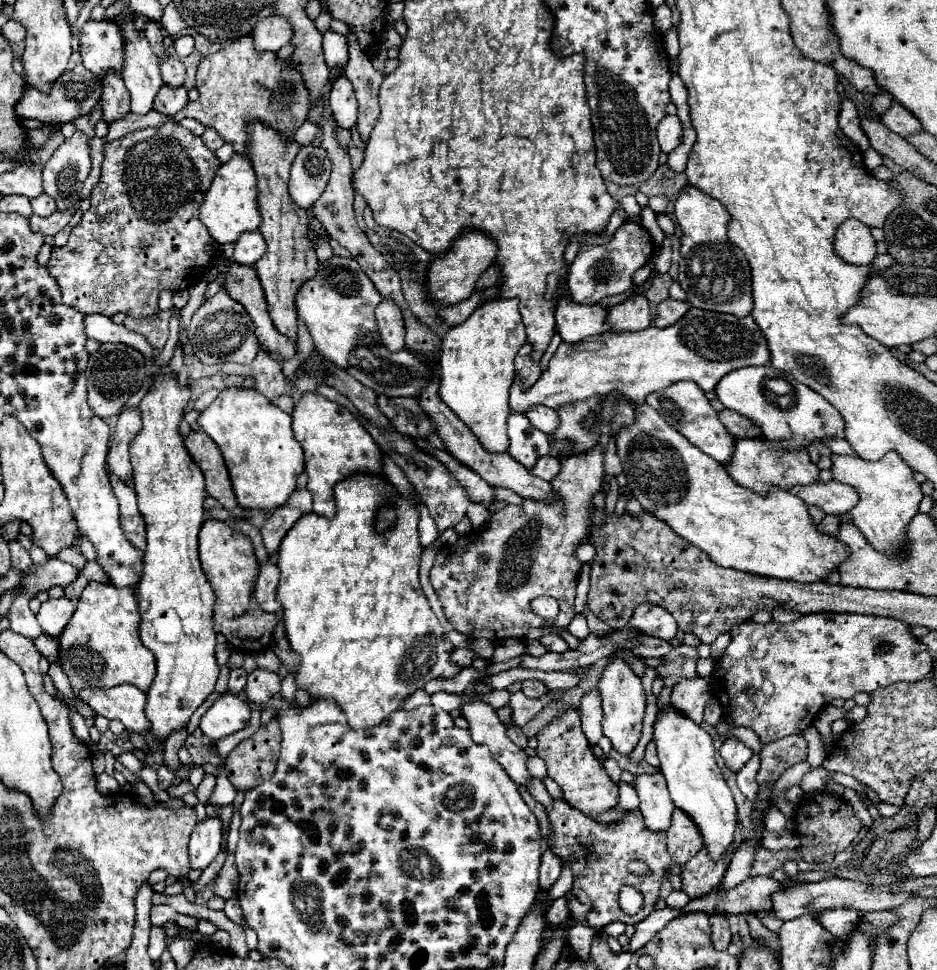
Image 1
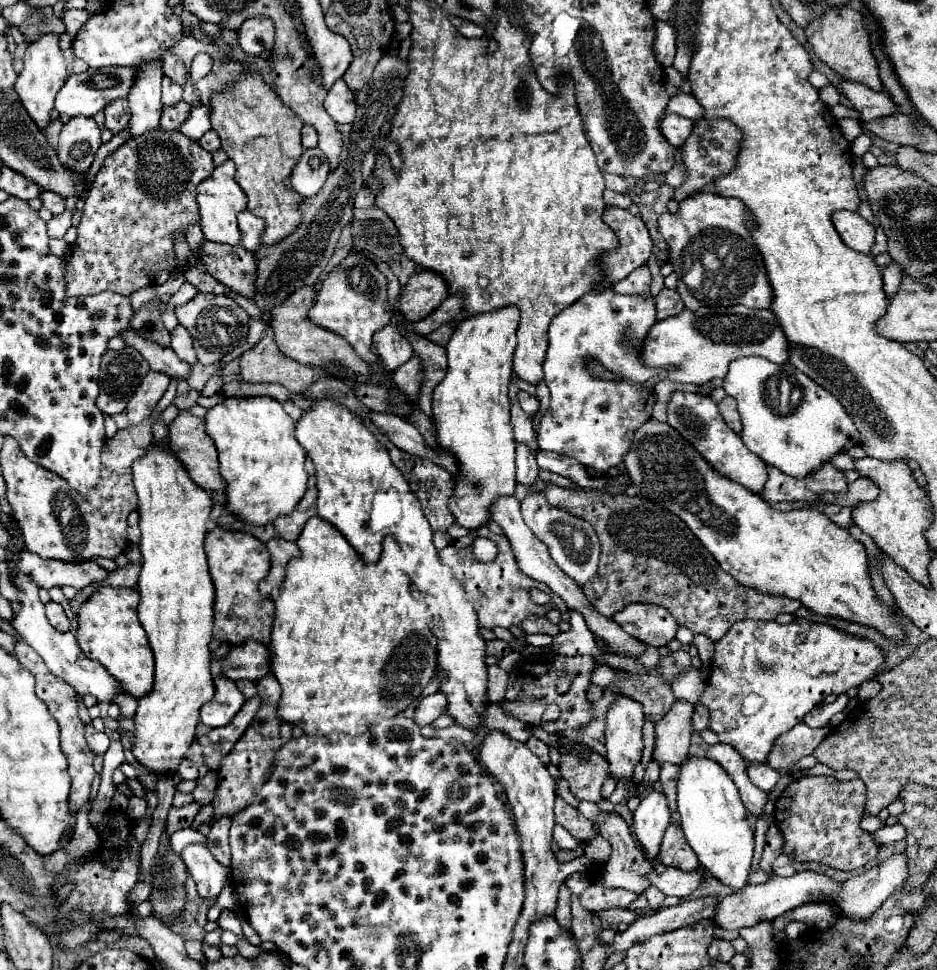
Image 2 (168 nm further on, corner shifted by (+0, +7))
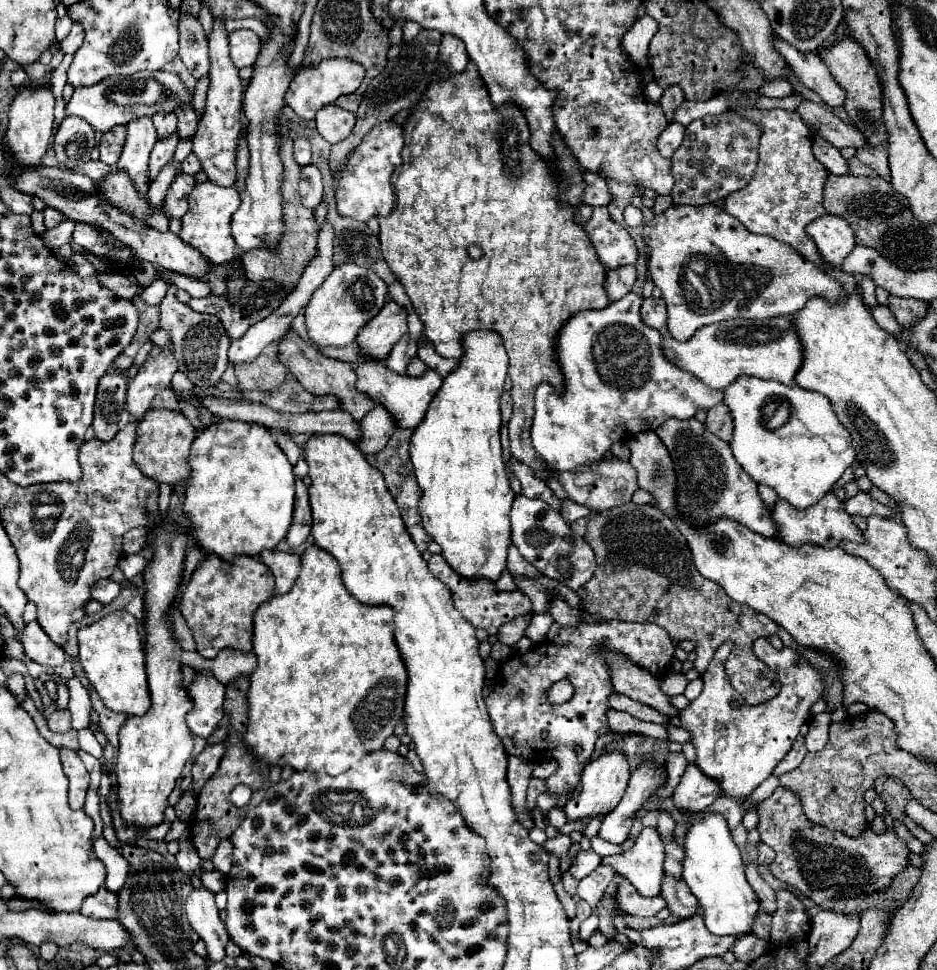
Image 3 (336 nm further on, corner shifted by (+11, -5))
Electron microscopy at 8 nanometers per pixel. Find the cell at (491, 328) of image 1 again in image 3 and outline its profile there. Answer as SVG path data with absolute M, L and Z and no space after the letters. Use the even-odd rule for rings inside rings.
M481 330L469 332L461 338L463 356L453 372L443 378L441 388L433 396L423 422L415 428L411 438L411 462L417 474L417 482L423 490L419 512L425 530L443 548L445 560L465 578L489 578L497 580L505 568L509 538L509 510L513 504L513 490L505 478L505 464L499 440L501 416L499 398L503 382L507 378L507 352L497 332Z

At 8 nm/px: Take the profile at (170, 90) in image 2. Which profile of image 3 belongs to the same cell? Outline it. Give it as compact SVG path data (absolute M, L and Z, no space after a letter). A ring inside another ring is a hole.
M157 112L157 114L153 114L153 124L157 128L159 138L163 138L167 134L173 134L177 130L177 118L175 118L173 112L167 112L167 114Z

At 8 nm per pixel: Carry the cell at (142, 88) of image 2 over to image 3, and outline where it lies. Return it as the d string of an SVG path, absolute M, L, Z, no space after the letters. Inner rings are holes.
M149 116L135 118L129 122L125 146L117 162L117 168L129 172L137 190L141 192L147 190L147 164L155 140L157 140L157 132Z

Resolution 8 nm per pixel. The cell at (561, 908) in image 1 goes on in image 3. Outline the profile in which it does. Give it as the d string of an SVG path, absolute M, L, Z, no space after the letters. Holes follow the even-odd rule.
M589 848L589 850L581 850L573 862L573 866L569 868L569 874L575 878L575 880L583 880L587 874L591 874L597 866L601 864L601 856Z

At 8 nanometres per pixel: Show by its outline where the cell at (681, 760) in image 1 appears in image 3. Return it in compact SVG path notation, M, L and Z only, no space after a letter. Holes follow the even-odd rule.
M681 812L681 824L687 826L683 844L683 880L703 908L705 926L709 932L719 936L749 934L759 902L749 882L745 880L741 850L733 842L725 816L719 812Z

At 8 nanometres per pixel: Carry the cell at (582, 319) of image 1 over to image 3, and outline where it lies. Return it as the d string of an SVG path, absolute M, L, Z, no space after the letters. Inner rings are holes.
M629 292L619 302L611 302L603 310L585 310L571 316L555 338L555 362L563 374L563 390L543 382L535 390L535 418L531 438L537 454L557 472L577 472L581 466L593 466L605 458L613 442L629 434L655 430L667 418L693 418L697 410L713 408L723 400L721 390L701 386L693 376L673 366L661 354L661 332L643 324L639 316L641 296Z

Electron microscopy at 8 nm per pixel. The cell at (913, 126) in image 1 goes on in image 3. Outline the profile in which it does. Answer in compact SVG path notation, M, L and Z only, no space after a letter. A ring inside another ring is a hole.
M775 38L777 52L785 58L785 62L795 70L797 78L815 94L821 96L821 100L829 108L843 108L845 106L845 90L833 80L827 66L817 58L813 52L799 52L797 48L785 44L783 40Z

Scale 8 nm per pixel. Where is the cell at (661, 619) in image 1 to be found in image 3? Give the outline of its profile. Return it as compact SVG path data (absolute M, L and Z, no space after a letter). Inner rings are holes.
M609 620L585 624L573 630L561 628L557 640L537 644L531 652L523 656L517 654L503 662L495 680L495 688L485 698L493 730L511 756L525 760L555 758L559 762L559 772L547 778L547 788L553 794L567 794L567 786L577 786L579 772L591 760L597 738L609 732L605 712L609 710L607 698L613 694L613 686L603 686L603 682L609 684L609 674L603 656L599 654L599 644L623 652L627 658L647 668L657 678L667 672L675 652L669 634L657 624ZM557 680L569 680L575 688L575 694L561 706L549 706L545 694ZM543 732L547 732L547 736L543 736ZM575 746L581 746L583 750L579 756L575 754Z

